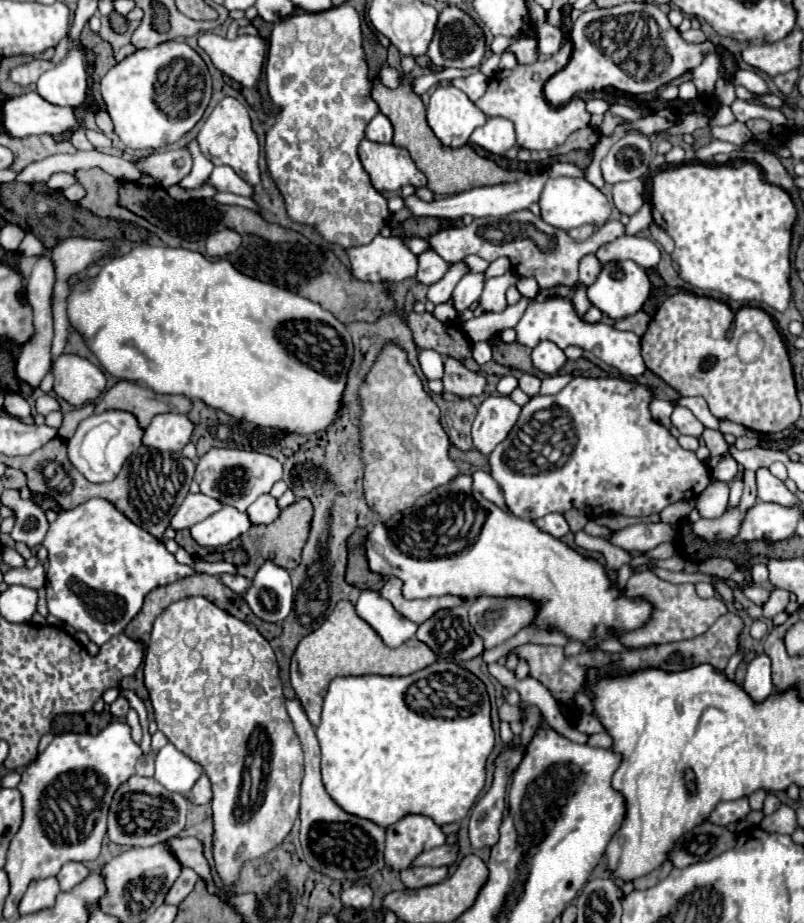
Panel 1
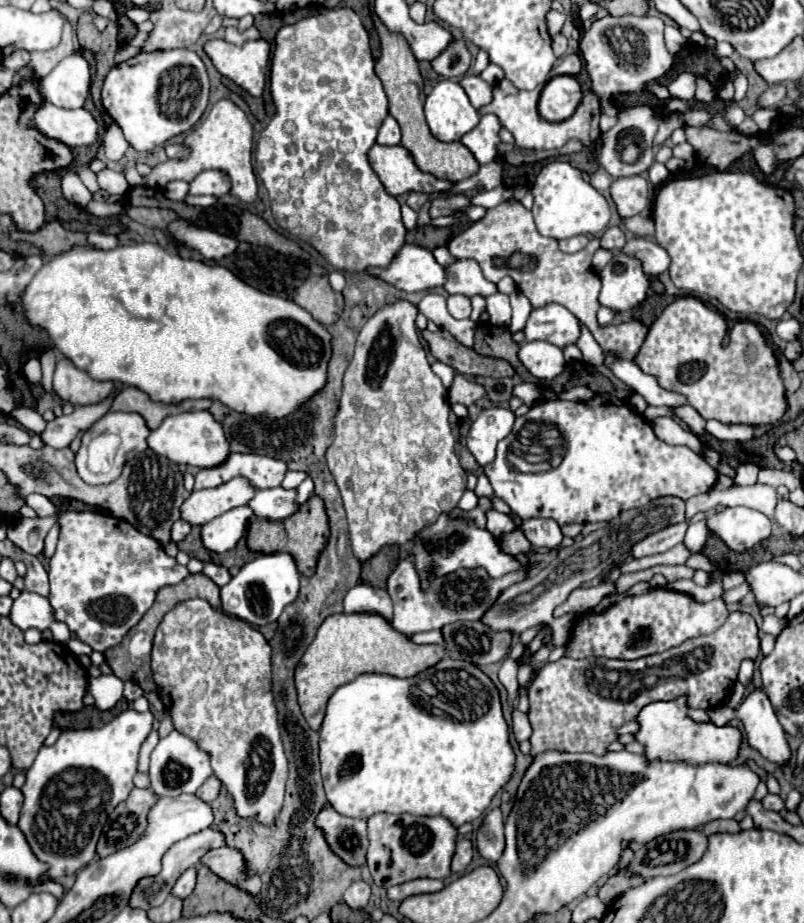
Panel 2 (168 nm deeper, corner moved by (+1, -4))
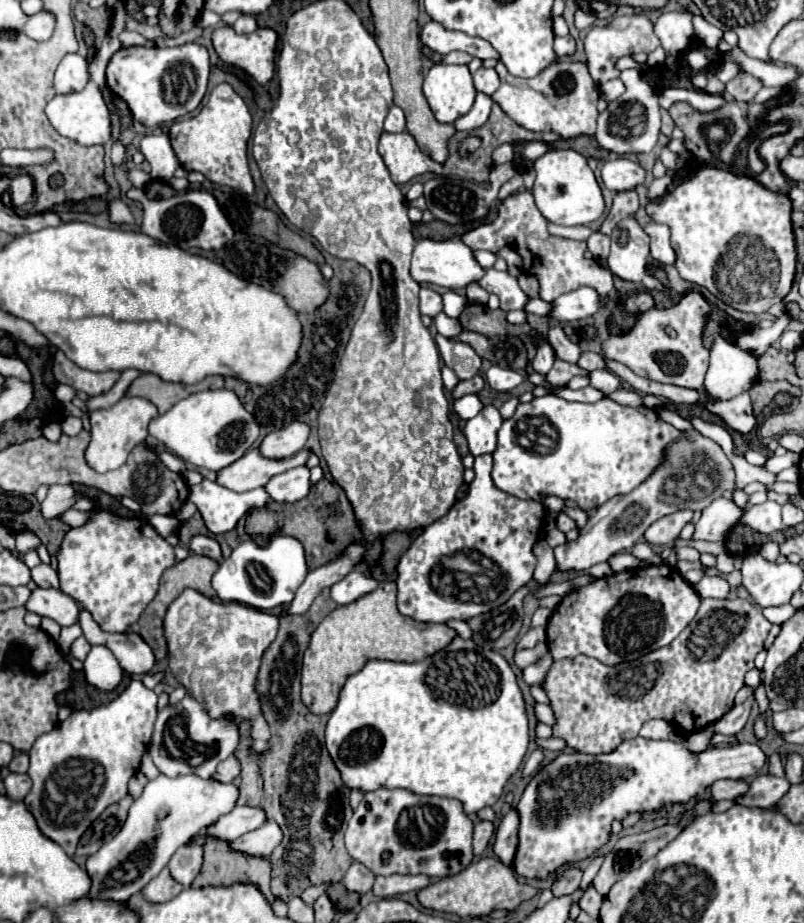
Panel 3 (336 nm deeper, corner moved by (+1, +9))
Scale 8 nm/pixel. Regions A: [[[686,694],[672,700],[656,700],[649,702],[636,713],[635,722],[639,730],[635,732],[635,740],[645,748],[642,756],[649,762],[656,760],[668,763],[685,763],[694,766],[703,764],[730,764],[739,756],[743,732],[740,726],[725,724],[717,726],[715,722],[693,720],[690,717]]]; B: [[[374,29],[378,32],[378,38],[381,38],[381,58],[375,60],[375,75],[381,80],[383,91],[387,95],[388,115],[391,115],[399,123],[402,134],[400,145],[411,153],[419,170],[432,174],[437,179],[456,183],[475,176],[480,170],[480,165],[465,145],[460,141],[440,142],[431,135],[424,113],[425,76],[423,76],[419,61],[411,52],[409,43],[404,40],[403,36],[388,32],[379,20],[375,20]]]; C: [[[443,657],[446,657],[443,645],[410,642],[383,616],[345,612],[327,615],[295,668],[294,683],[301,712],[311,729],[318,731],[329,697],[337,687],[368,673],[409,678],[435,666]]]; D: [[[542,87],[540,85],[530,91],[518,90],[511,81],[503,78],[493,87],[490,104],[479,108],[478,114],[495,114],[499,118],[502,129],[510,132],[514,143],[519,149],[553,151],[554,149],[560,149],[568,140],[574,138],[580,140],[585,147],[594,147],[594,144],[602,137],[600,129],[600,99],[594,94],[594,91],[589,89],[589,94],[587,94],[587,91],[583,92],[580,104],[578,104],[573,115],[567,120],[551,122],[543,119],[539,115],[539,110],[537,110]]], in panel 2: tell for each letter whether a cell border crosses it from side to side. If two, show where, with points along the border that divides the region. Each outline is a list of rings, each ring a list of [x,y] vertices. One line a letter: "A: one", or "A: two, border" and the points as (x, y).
A: one
B: one
C: one
D: one

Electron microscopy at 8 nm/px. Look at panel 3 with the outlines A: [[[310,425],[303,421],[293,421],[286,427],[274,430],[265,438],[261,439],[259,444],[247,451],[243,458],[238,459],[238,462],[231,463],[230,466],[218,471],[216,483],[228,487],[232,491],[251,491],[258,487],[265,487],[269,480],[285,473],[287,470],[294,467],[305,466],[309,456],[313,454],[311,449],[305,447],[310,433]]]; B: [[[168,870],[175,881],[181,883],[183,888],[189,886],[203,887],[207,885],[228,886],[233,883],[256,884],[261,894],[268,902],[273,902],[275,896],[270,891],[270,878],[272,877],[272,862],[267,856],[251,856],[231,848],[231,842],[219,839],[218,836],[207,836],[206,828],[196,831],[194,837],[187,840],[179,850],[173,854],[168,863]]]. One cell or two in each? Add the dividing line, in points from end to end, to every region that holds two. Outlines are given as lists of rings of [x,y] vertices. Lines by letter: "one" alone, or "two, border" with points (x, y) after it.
A: two, border (257, 445), (263, 455), (268, 455), (271, 458), (284, 458), (301, 447), (305, 447)
B: two, border (207, 836), (203, 846), (201, 867), (191, 881), (192, 885)

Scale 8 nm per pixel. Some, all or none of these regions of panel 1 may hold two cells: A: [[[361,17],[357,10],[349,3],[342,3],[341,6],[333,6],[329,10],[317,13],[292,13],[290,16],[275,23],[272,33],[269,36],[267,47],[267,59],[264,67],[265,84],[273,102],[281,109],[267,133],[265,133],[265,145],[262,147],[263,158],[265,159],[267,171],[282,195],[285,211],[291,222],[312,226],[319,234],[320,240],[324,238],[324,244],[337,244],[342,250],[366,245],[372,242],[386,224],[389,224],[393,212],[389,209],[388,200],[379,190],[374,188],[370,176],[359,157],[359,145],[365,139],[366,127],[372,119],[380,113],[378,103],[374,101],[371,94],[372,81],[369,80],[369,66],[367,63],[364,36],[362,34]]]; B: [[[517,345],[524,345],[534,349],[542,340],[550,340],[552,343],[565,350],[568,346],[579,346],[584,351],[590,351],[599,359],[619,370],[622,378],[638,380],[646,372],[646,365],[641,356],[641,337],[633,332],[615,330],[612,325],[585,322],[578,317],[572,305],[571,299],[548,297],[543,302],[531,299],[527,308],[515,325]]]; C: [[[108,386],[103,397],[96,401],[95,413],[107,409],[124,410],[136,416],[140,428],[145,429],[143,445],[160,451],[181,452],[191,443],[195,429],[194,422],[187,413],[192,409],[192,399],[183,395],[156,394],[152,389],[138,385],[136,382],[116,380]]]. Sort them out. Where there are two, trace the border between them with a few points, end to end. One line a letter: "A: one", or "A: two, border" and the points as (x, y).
A: one
B: one
C: two, border (186, 414), (178, 412), (158, 413), (144, 428)

